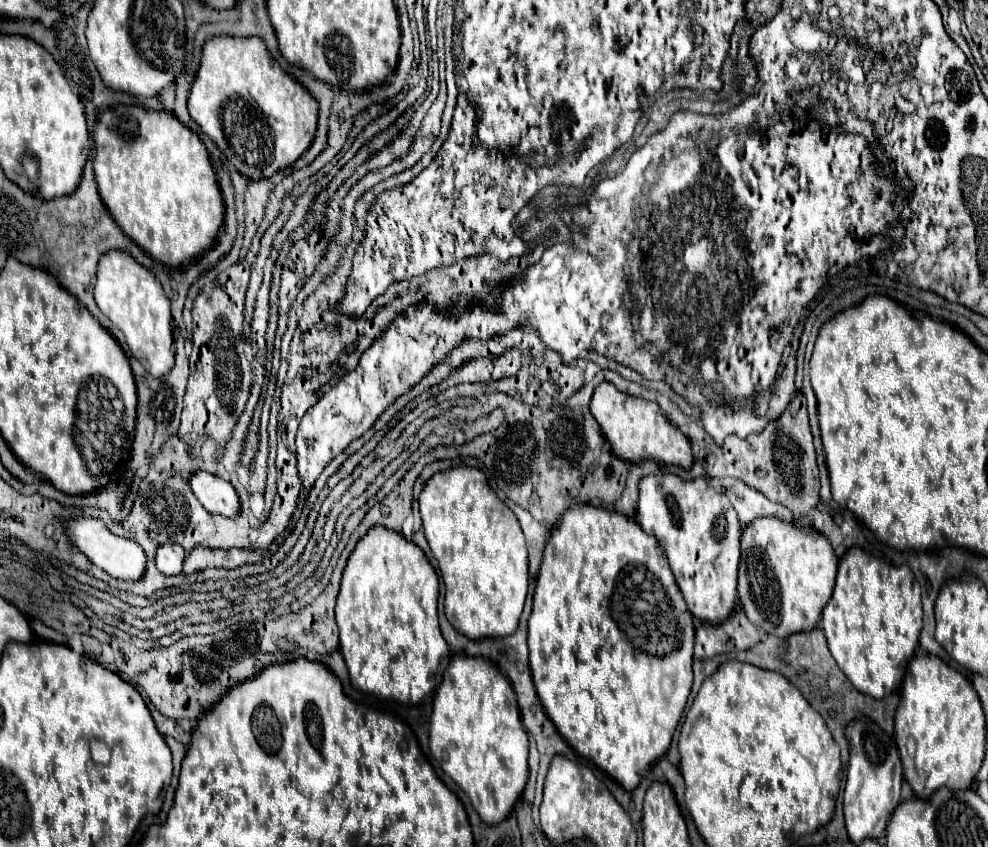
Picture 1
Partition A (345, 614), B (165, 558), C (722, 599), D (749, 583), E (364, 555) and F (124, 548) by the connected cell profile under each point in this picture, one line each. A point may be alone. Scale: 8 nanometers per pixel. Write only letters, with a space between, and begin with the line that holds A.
A E
B
C
D
F

